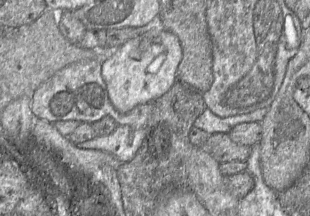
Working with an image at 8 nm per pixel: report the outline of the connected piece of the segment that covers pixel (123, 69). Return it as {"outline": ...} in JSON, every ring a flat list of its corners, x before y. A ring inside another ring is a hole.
{"outline":[[167,29,148,31,125,42,101,65,102,76,114,108,120,113,128,113,137,105,152,103,168,92,178,81,177,69,182,56,178,37]]}

